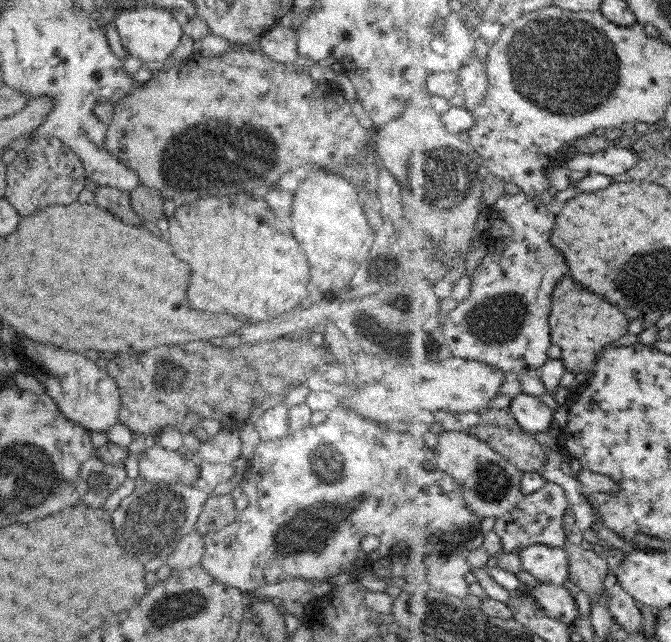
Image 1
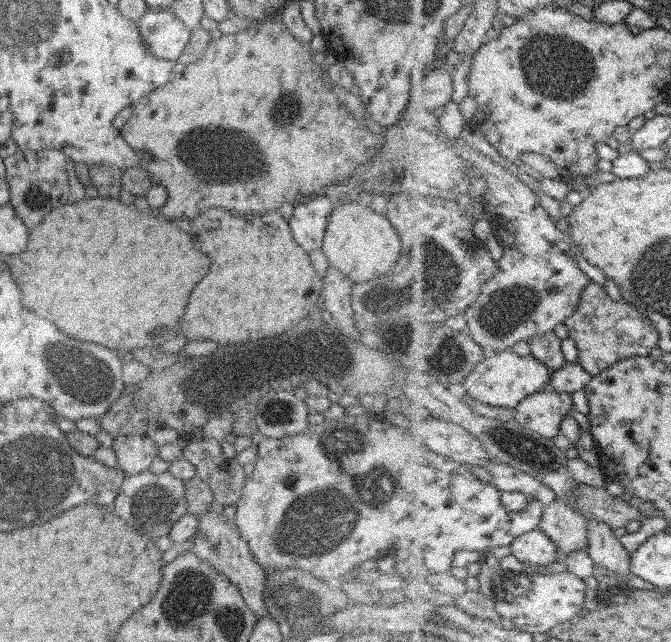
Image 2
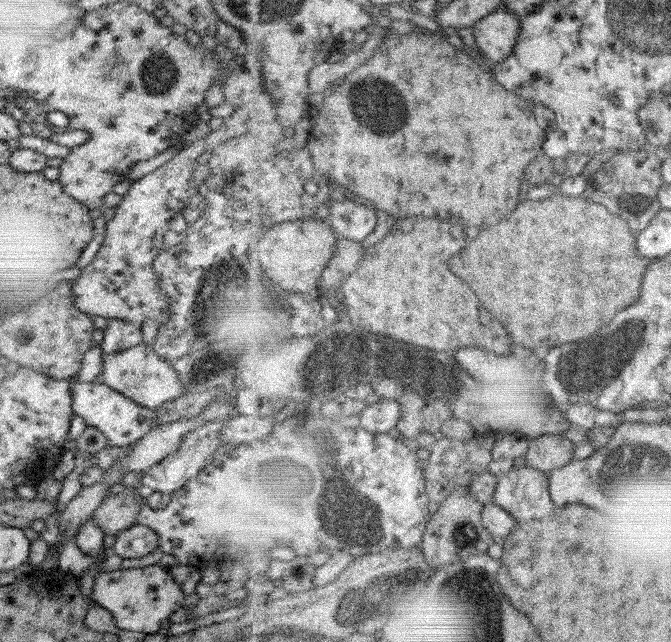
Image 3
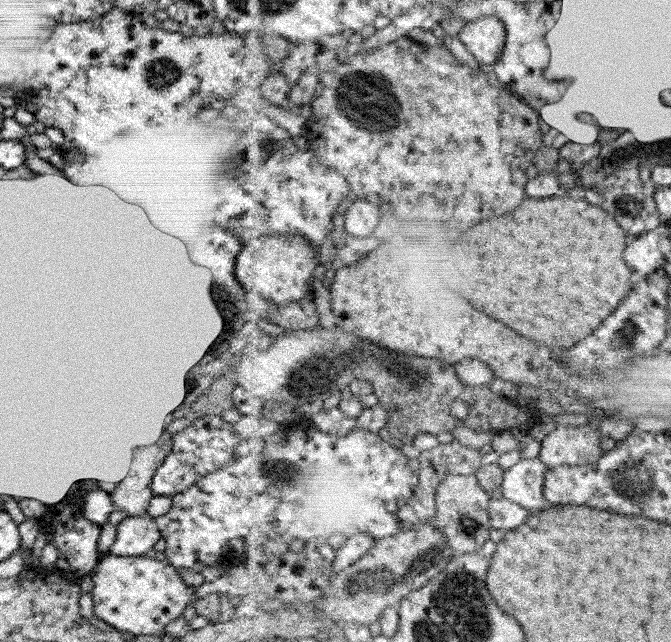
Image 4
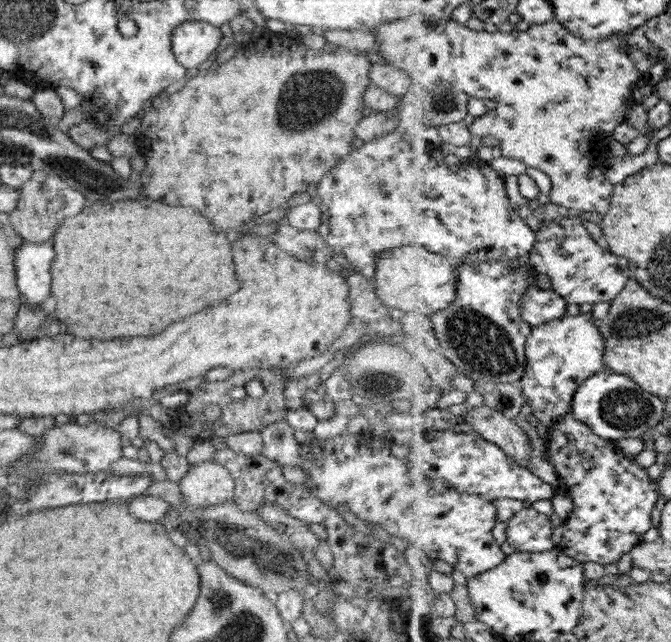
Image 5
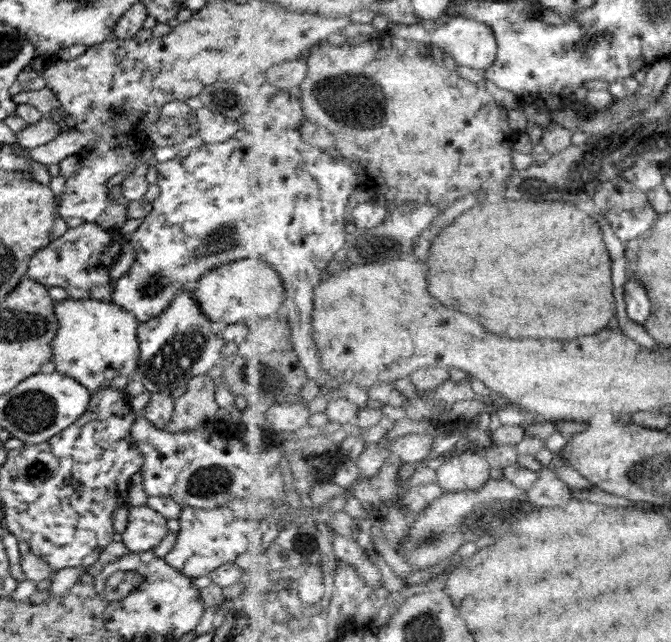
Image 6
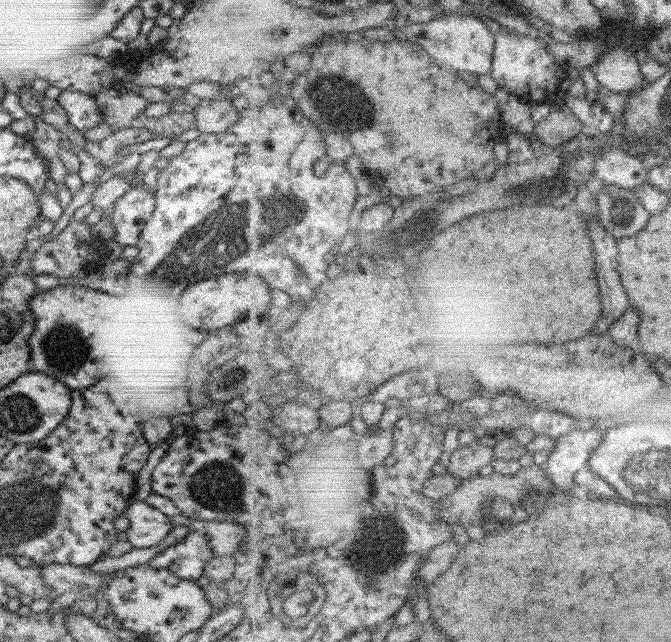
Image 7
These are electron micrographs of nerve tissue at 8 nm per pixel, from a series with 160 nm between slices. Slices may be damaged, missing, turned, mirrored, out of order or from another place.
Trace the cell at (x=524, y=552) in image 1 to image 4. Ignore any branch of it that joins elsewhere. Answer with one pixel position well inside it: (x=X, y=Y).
(x=135, y=537)

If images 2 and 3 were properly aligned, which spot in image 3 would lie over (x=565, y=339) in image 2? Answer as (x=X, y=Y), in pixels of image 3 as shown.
(x=105, y=339)

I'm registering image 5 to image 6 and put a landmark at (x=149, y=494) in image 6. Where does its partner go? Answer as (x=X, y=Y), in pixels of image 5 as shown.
(x=521, y=494)

